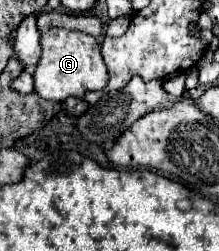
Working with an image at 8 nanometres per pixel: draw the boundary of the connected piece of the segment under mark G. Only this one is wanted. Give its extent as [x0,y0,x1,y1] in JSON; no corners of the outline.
[34,29,108,101]

